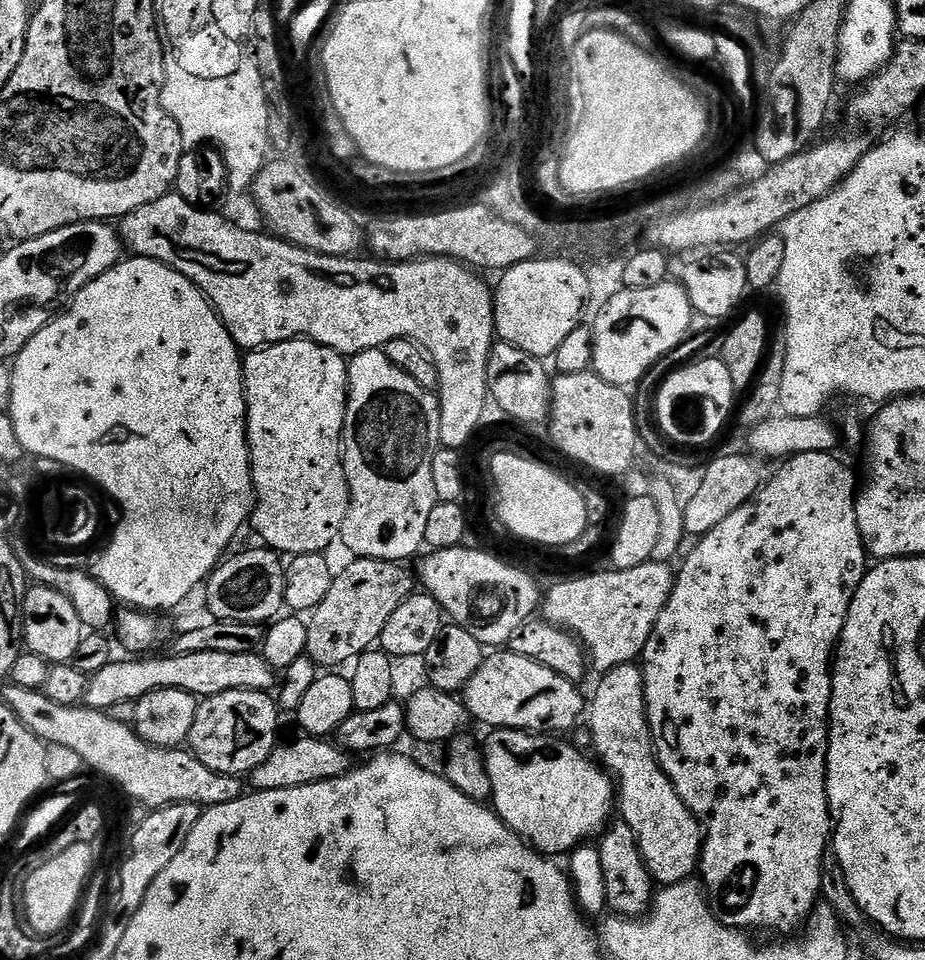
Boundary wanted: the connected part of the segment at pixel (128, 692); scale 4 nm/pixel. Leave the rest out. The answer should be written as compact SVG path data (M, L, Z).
M202 650L181 656L156 655L124 658L128 660L116 658L111 664L102 666L102 670L88 677L83 707L108 712L115 704L131 704L154 690L186 690L191 696L207 698L230 690L271 693L278 684L277 669L270 667L259 651L221 654L219 650Z

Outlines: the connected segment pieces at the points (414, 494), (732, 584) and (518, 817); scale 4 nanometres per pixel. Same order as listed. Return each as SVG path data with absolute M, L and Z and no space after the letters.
M371 348L360 352L357 356L348 360L348 405L346 406L346 418L344 419L344 439L342 441L342 455L344 457L344 473L348 479L348 509L346 510L346 522L342 522L340 538L354 552L356 557L365 560L395 560L397 562L408 562L419 548L425 547L426 525L430 519L430 513L438 503L436 491L434 490L434 454L440 442L440 402L436 392L428 392L414 378L410 378L390 358L386 358L384 351Z
M811 452L810 454L796 454L787 457L779 465L776 473L769 475L764 481L764 485L759 488L744 505L738 507L734 514L723 519L718 526L714 526L705 536L699 537L694 546L694 554L683 557L680 572L675 573L676 585L650 634L650 638L644 647L642 657L642 671L644 673L644 693L646 694L646 710L648 711L648 725L652 731L652 744L656 747L656 761L662 766L666 778L670 778L672 789L682 798L682 802L688 807L700 821L700 826L704 830L704 849L700 852L699 875L702 877L702 884L705 889L720 888L739 868L756 868L756 889L752 892L752 897L733 914L731 923L741 930L753 930L761 928L764 932L781 932L781 937L788 938L793 935L795 928L803 929L808 923L808 918L815 910L818 901L821 899L820 883L822 882L822 862L824 853L829 851L832 838L832 812L828 808L828 711L830 710L830 698L832 697L832 665L834 663L834 653L836 645L840 643L840 635L846 622L846 614L850 610L850 602L858 590L866 571L866 553L862 534L858 530L858 514L856 513L856 498L858 495L858 480L856 476L839 460L839 455L830 452Z
M497 728L487 735L488 741L483 741L482 751L490 774L494 811L503 818L506 826L510 826L510 830L517 832L537 852L549 858L560 858L563 852L564 856L581 845L595 841L608 827L614 816L618 793L611 775L595 759L580 752L567 739L552 734Z

